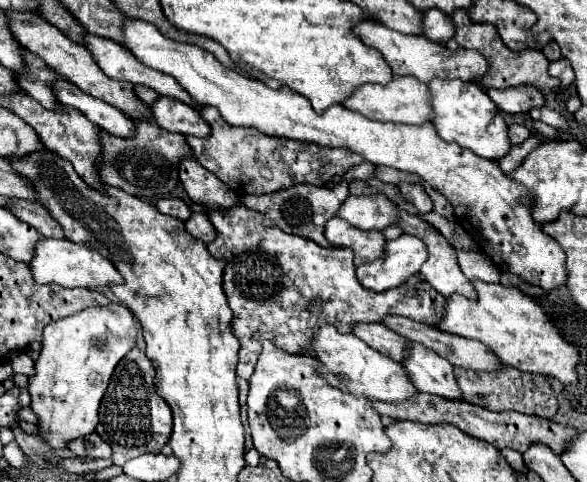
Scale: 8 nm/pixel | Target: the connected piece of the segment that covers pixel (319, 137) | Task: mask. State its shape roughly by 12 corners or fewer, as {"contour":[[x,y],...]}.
{"contour":[[127,18],[125,46],[231,126],[349,148],[451,202],[499,270],[565,286],[565,252],[497,162],[341,104],[317,114]]}

